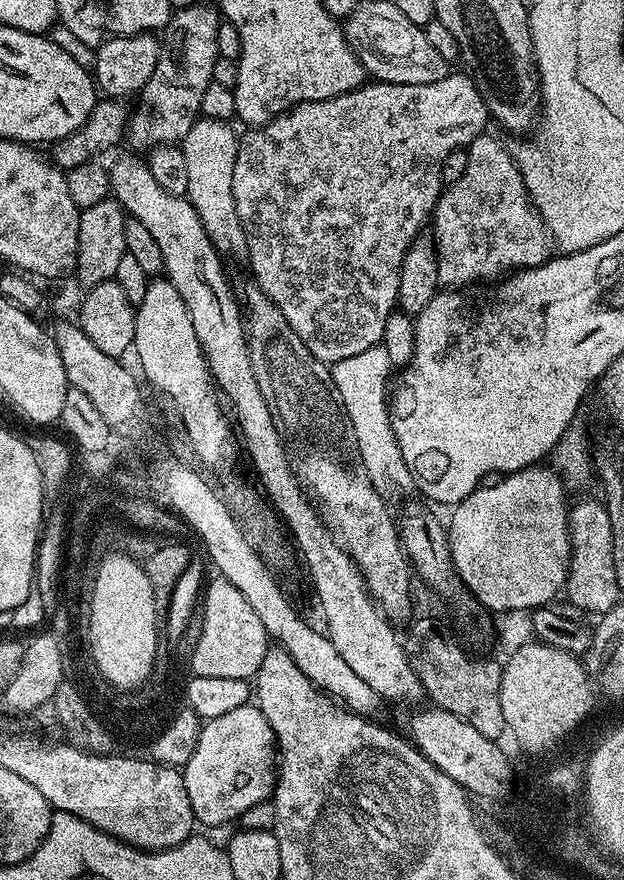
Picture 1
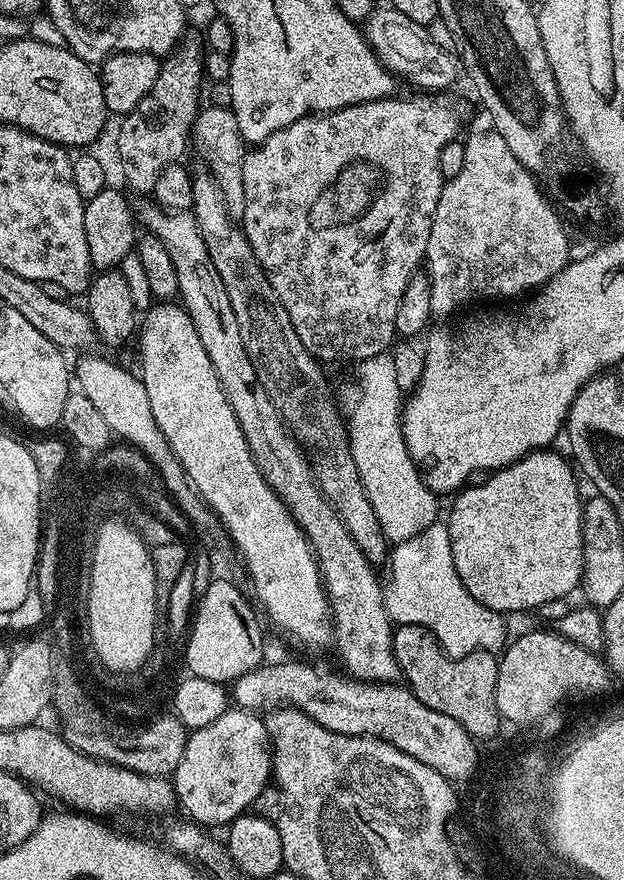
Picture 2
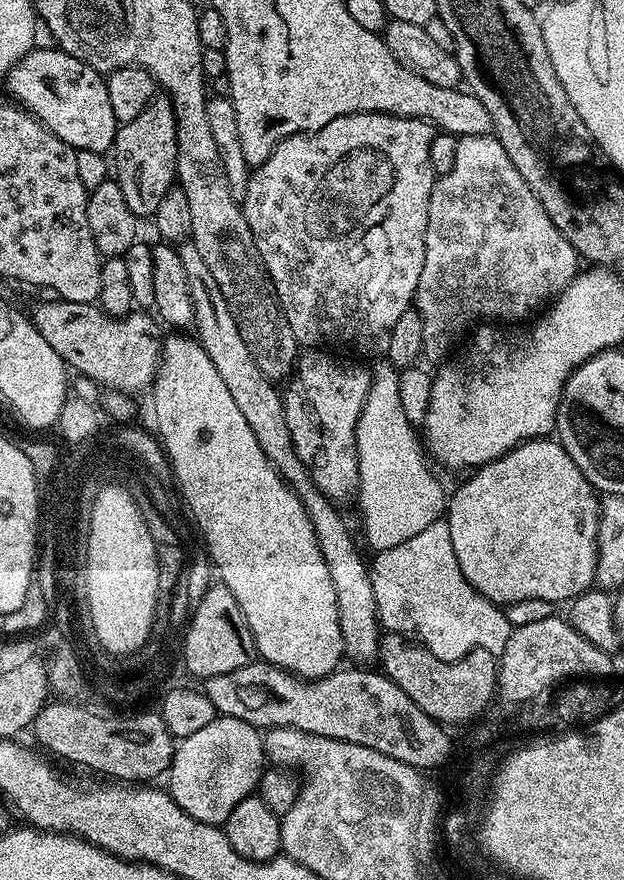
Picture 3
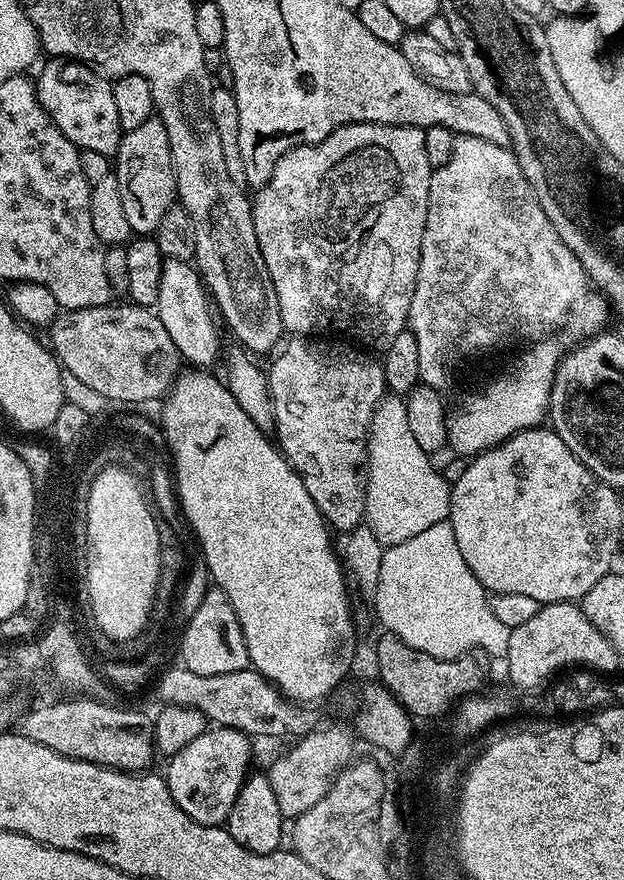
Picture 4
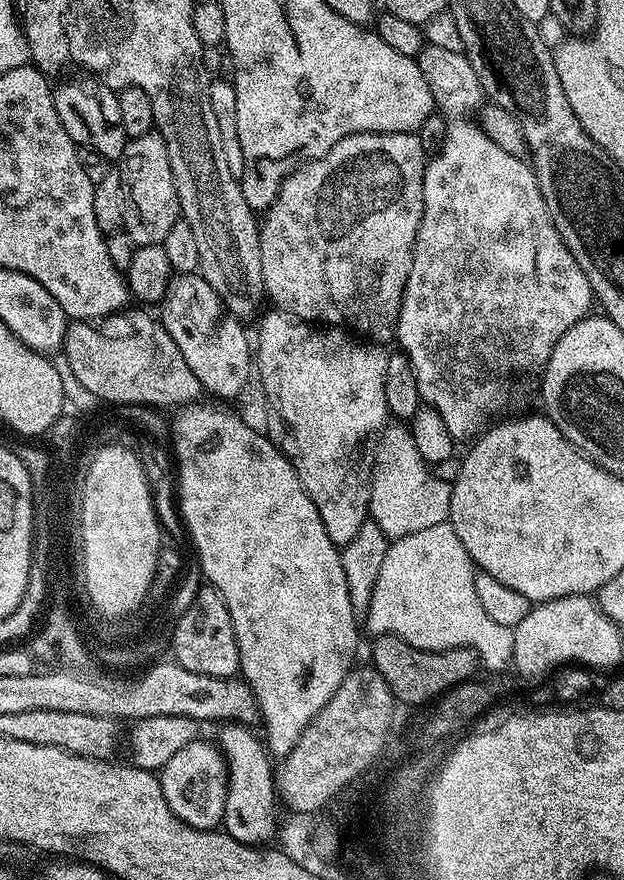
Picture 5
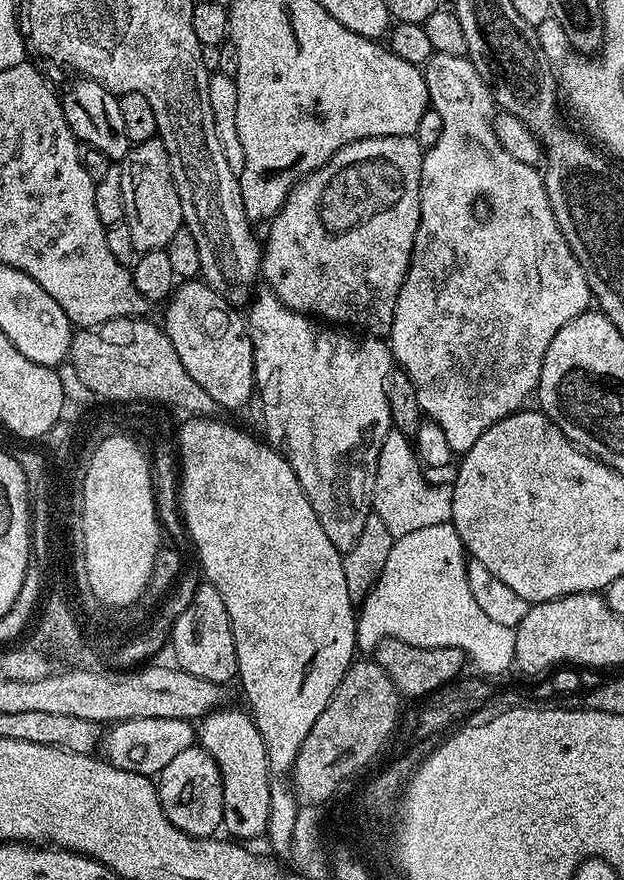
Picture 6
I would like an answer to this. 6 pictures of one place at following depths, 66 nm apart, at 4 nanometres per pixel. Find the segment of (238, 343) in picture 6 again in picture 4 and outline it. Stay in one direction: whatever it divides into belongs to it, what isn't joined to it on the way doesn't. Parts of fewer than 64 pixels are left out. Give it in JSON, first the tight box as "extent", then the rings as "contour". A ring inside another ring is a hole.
{"extent":[154,260,222,370],"contour":[[[165,260],[162,266],[162,279],[158,285],[158,302],[154,305],[154,311],[162,325],[166,326],[166,331],[170,334],[170,339],[174,342],[179,355],[185,361],[187,359],[189,365],[195,366],[200,370],[208,370],[213,366],[212,363],[216,359],[221,359],[222,348],[220,352],[220,328],[217,313],[214,311],[213,301],[210,299],[210,293],[204,286],[203,279],[195,267],[186,260]]]}

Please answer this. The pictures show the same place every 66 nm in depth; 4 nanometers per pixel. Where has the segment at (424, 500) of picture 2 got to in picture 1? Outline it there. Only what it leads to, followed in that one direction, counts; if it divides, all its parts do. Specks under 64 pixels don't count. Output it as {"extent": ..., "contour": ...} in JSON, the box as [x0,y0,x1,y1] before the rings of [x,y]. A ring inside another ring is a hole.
{"extent":[330,343,410,494],"contour":[[[379,343],[370,350],[362,350],[362,354],[353,354],[350,358],[342,358],[342,362],[331,365],[330,371],[332,384],[340,398],[340,407],[344,409],[350,426],[354,430],[362,466],[366,466],[366,474],[370,474],[370,482],[377,491],[381,494],[388,494],[391,488],[398,487],[403,480],[407,481],[410,476],[406,462],[402,458],[402,450],[398,450],[398,442],[390,415],[390,380],[388,384],[388,375],[393,375],[394,372],[390,354],[386,354],[383,343]]]}

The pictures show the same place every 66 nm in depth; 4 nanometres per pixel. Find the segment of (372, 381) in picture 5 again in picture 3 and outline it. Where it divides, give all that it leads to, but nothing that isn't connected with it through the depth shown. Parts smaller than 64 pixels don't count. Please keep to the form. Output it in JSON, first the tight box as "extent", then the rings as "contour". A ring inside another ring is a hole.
{"extent":[282,350,372,506],"contour":[[[332,350],[301,351],[287,381],[288,389],[282,392],[284,418],[294,450],[302,458],[316,489],[337,506],[351,500],[353,503],[360,491],[356,427],[372,385],[372,374],[355,362],[360,363]]]}

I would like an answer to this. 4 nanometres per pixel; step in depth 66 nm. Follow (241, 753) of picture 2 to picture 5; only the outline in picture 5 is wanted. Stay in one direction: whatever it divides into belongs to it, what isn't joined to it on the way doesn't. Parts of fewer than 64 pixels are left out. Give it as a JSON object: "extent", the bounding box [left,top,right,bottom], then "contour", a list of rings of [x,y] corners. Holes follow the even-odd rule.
{"extent":[158,738,228,830],"contour":[[[198,738],[190,742],[190,746],[178,750],[178,754],[174,754],[174,758],[170,758],[170,762],[166,762],[159,769],[158,783],[162,786],[165,802],[170,806],[172,814],[180,819],[181,824],[189,824],[197,830],[212,830],[223,821],[228,797],[228,762],[224,752],[215,743],[207,744],[204,738]]]}

